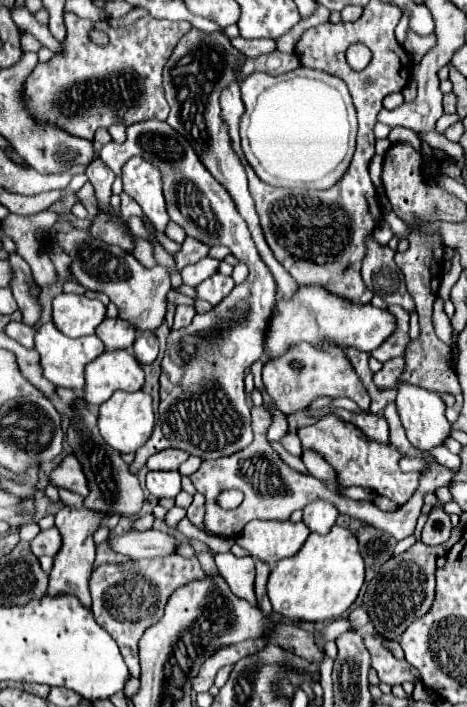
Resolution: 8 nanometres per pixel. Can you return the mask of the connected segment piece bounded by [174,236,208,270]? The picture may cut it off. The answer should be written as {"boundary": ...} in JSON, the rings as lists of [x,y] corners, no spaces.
{"boundary":[[[186,236],[184,244],[182,244],[182,250],[180,250],[178,254],[174,254],[174,258],[176,258],[176,268],[182,270],[182,268],[188,266],[188,264],[196,264],[196,262],[198,262],[200,258],[204,258],[204,256],[208,256],[208,246],[202,244],[200,240],[194,240],[194,238]]]}

